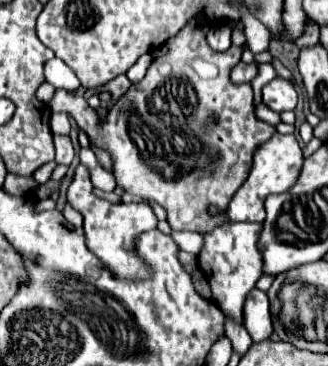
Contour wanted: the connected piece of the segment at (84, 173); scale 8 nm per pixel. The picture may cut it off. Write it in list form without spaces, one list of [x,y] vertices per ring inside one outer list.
[[[79,164],[73,172],[71,184],[67,188],[67,202],[83,214],[87,248],[95,256],[99,256],[107,268],[111,268],[119,276],[135,278],[135,280],[141,280],[149,274],[147,266],[143,266],[143,262],[133,252],[133,240],[141,232],[153,230],[157,226],[157,218],[149,206],[143,206],[143,204],[111,204],[111,202],[95,196],[91,176],[89,176],[89,168],[83,164]]]

